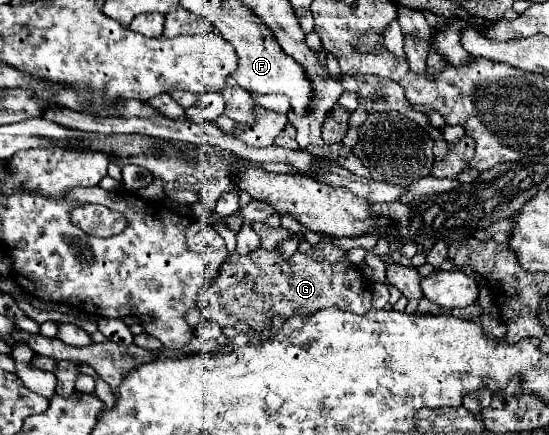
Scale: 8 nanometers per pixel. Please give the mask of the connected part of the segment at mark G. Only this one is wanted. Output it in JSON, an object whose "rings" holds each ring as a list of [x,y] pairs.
{"rings":[[[327,238],[321,244],[311,246],[309,252],[295,252],[289,260],[285,260],[277,248],[263,250],[259,246],[245,256],[239,256],[239,252],[233,250],[211,284],[199,294],[199,308],[209,320],[219,326],[233,326],[243,320],[259,332],[265,330],[265,322],[273,316],[287,320],[299,314],[309,316],[329,306],[353,314],[367,314],[371,308],[371,292],[365,290],[365,282],[347,258],[347,252],[333,246]]]}

